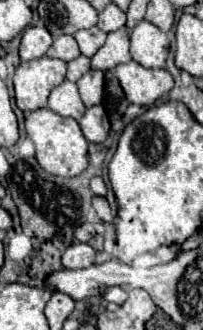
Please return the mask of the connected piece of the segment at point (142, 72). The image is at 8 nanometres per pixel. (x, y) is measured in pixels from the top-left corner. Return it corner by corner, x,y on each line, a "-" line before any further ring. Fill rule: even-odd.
134,60
120,64
114,76
118,78
128,102
138,106
152,106
174,86
174,80
166,70
150,70

